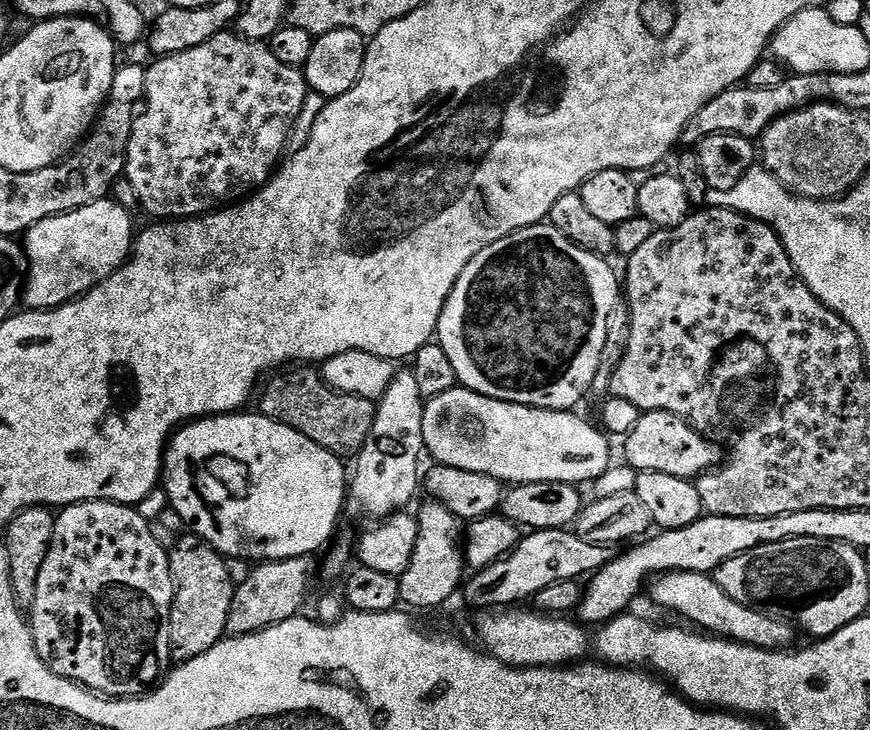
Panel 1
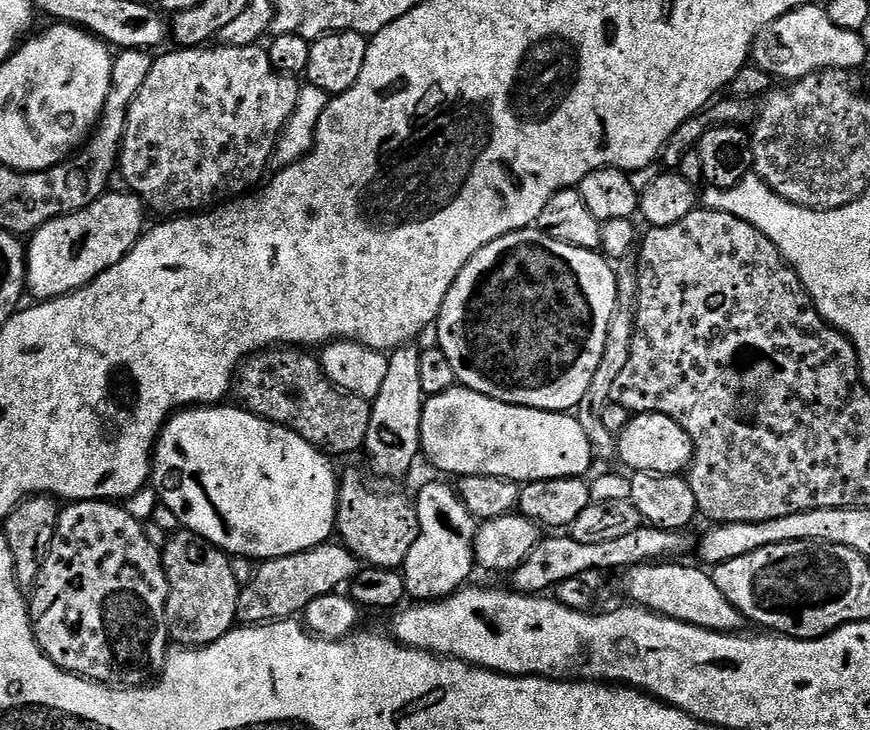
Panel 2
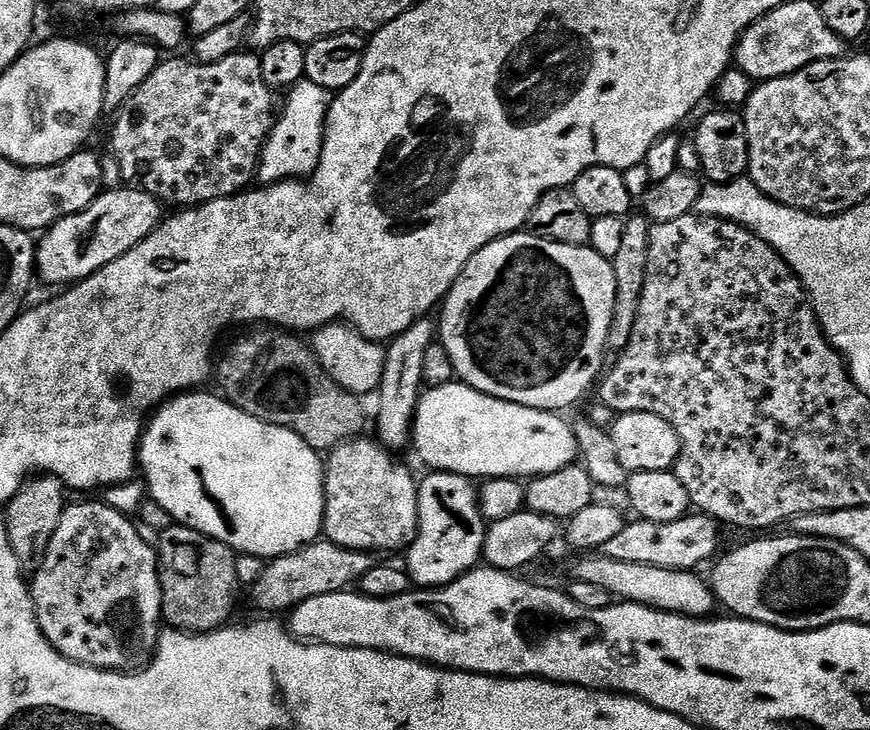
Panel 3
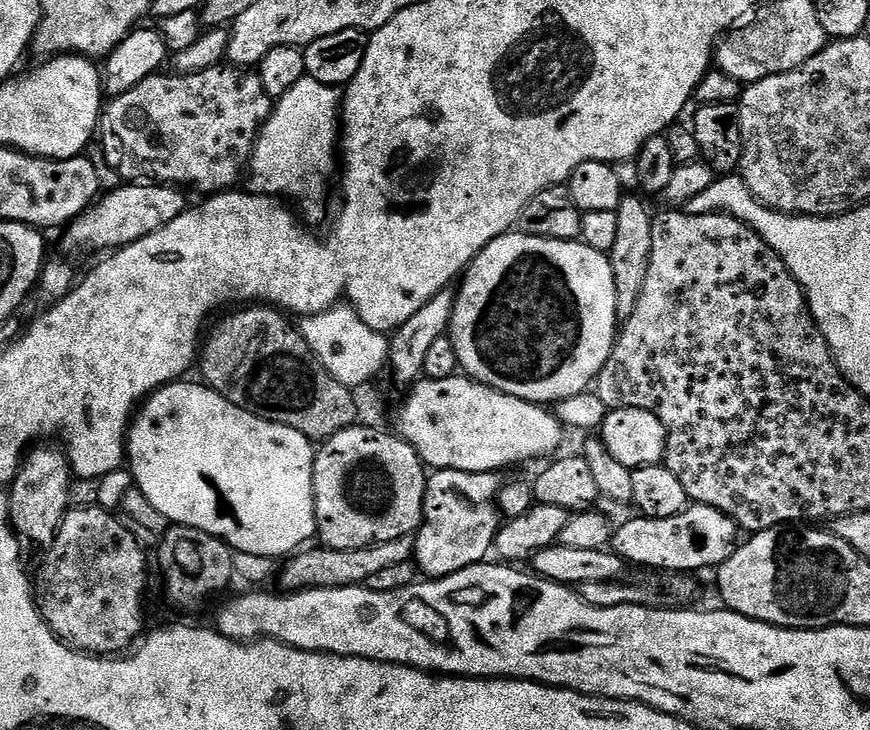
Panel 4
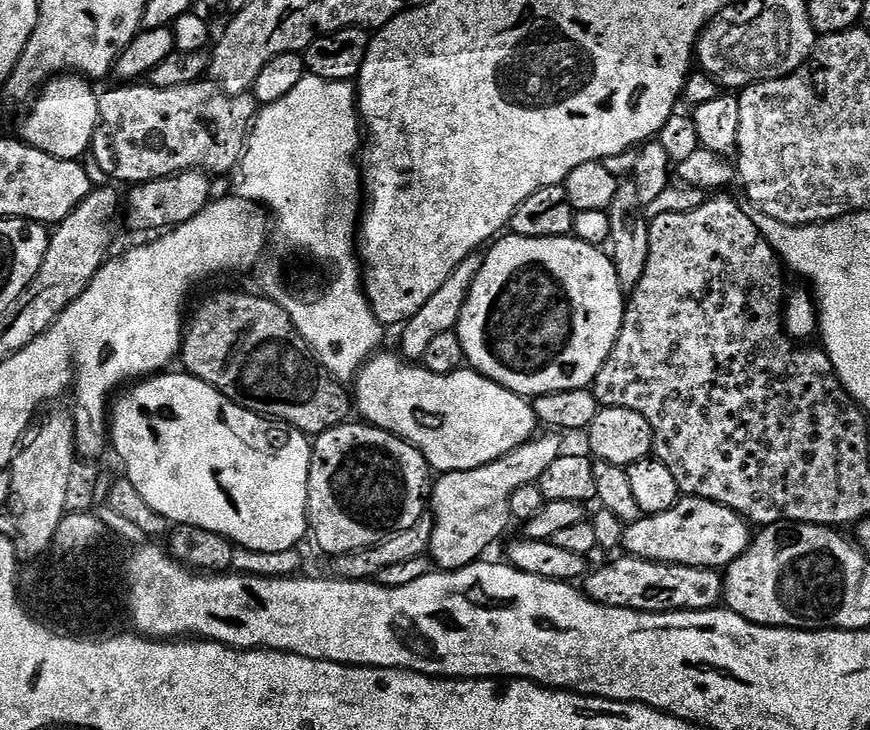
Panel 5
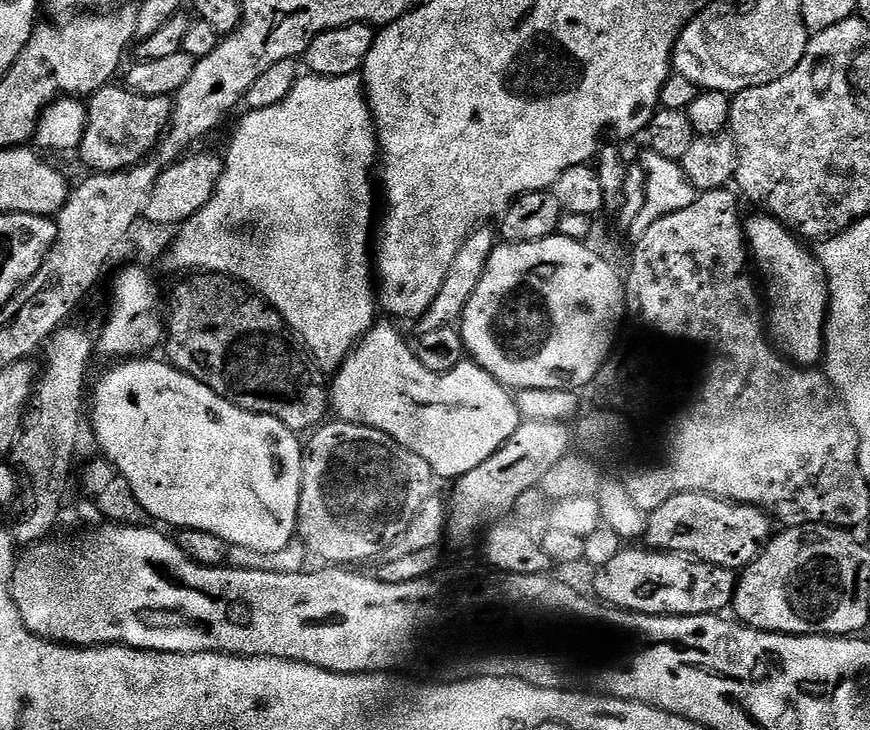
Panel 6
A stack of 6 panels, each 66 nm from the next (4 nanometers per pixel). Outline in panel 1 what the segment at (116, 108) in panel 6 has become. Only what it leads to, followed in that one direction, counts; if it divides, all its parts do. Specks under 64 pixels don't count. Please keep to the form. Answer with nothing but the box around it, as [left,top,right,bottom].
[124,31,310,221]

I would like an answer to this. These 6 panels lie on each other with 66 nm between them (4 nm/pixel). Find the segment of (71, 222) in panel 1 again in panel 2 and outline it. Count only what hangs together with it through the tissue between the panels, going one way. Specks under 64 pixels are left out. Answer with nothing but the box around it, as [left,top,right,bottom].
[26,190,146,301]

